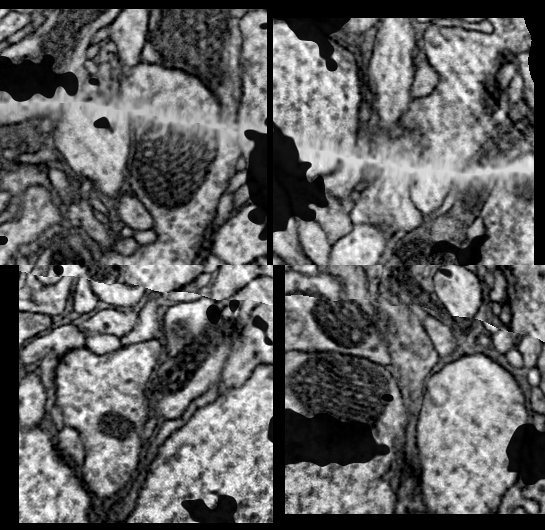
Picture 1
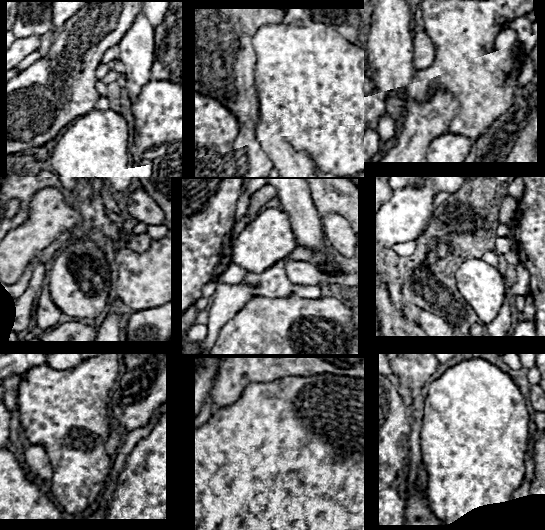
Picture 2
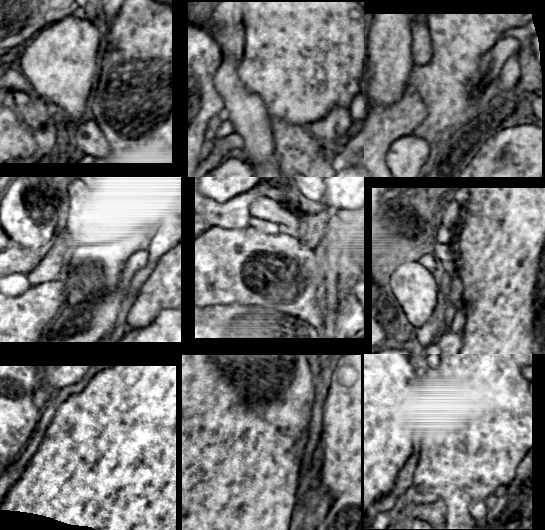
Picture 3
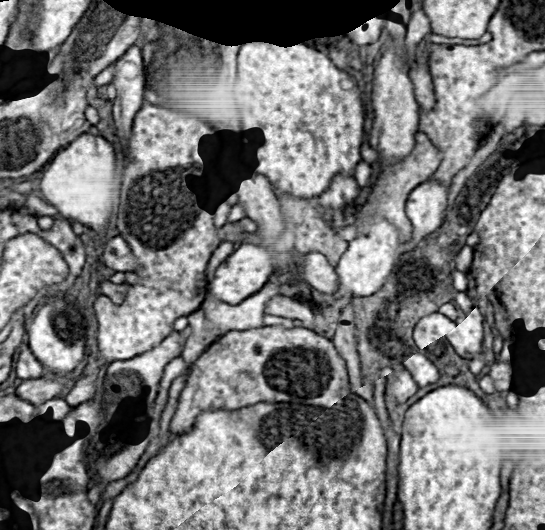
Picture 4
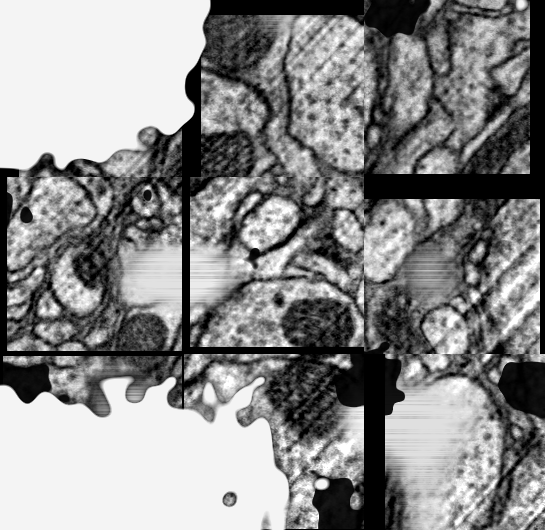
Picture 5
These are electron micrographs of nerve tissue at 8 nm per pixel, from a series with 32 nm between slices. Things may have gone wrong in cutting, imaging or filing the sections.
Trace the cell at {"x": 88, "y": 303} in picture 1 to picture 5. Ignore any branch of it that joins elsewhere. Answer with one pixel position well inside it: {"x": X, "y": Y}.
{"x": 48, "y": 310}

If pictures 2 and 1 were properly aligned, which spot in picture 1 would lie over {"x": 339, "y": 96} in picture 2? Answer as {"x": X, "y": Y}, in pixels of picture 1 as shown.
{"x": 317, "y": 93}

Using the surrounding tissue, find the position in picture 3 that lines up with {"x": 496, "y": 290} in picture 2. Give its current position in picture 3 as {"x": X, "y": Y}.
{"x": 430, "y": 295}

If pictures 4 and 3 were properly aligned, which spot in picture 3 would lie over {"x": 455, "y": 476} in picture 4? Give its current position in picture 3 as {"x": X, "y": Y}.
{"x": 368, "y": 429}

